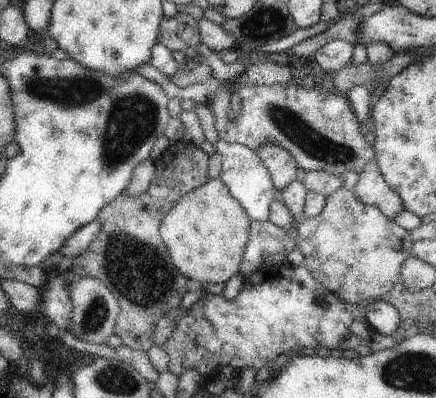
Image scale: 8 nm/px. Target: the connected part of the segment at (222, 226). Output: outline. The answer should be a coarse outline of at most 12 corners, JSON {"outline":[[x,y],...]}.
{"outline":[[220,178],[175,203],[160,237],[193,285],[240,273],[250,239]]}

